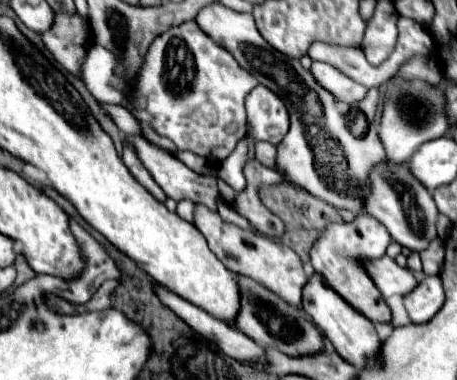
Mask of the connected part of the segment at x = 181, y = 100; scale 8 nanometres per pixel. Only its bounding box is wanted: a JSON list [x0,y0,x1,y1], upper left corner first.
[83,21,259,167]

